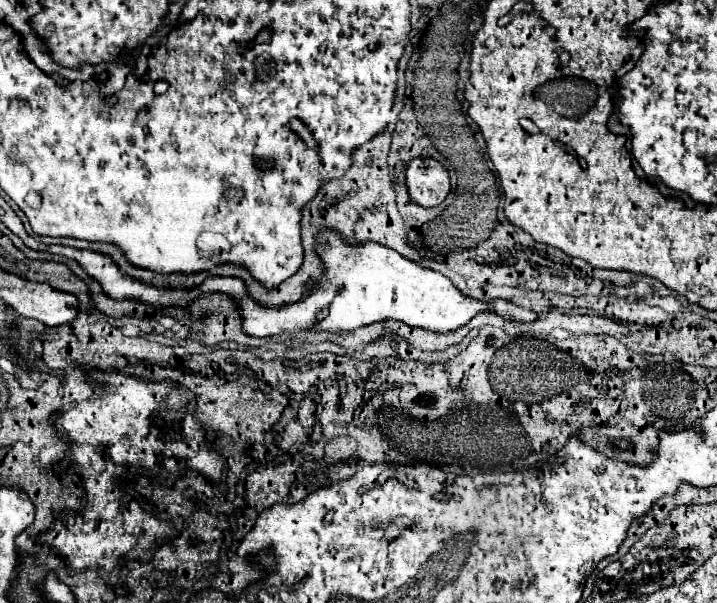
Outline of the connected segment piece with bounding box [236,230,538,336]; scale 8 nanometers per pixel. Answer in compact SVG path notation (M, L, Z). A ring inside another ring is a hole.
M329 230L320 232L315 244L317 254L324 258L326 264L324 282L320 282L320 286L316 286L316 292L300 302L300 306L288 306L288 310L272 310L272 314L268 314L268 322L260 322L260 318L252 314L248 298L236 298L236 302L240 302L244 334L256 336L260 334L260 326L268 326L268 336L276 336L282 332L298 334L306 330L356 330L384 320L398 320L414 328L446 334L466 326L476 314L482 312L494 312L496 316L518 324L538 320L538 314L534 310L514 306L506 300L484 302L468 298L440 272L424 268L418 262L412 262L400 252L382 244L348 244L344 242L344 238L336 238L336 233ZM244 306L248 306L248 314L244 314Z

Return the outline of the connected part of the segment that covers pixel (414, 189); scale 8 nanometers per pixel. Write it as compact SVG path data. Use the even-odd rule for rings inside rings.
M412 158L404 182L412 202L424 208L438 206L450 192L448 170L434 158Z

